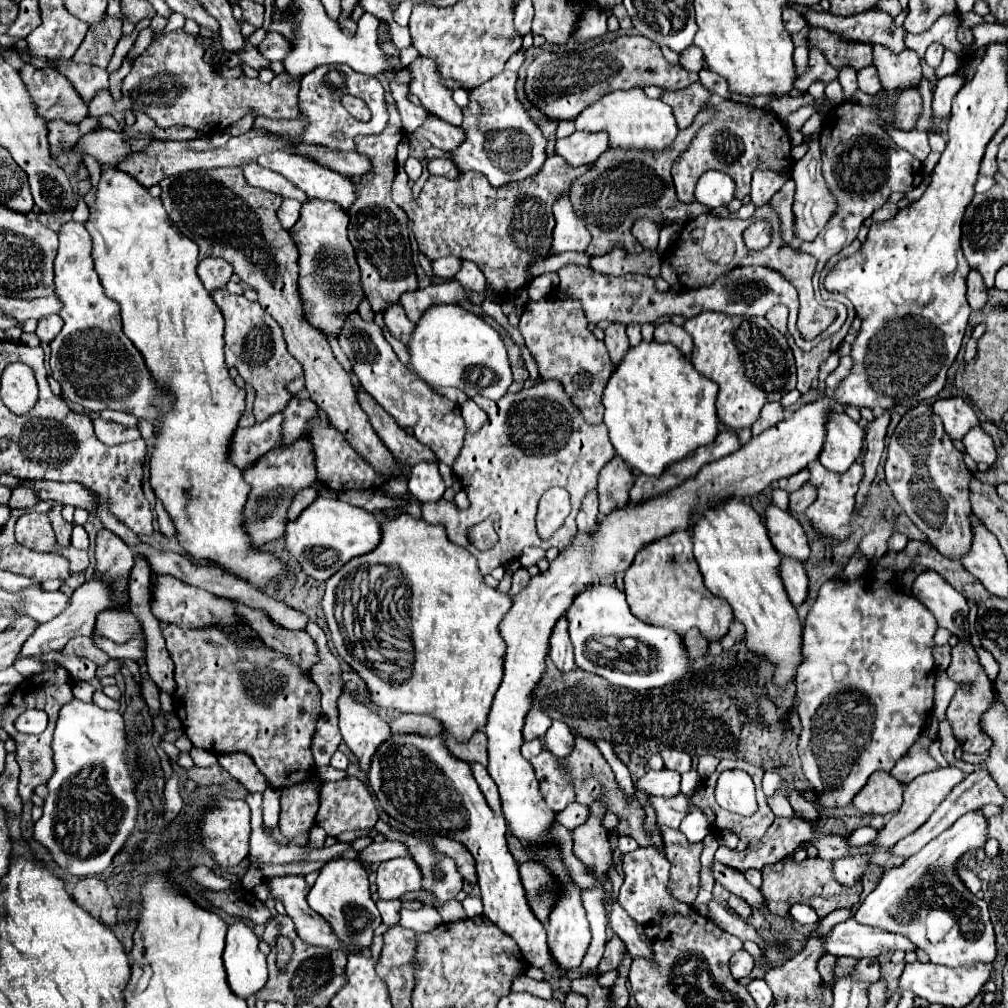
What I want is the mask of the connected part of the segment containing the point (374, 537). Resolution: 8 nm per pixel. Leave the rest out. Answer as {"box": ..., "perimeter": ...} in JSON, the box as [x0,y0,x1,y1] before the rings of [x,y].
{"box":[287,498,381,580],"perimeter":[[[317,498],[295,522],[287,524],[287,552],[315,580],[329,580],[349,560],[369,554],[381,542],[381,522],[373,512],[335,498]]]}

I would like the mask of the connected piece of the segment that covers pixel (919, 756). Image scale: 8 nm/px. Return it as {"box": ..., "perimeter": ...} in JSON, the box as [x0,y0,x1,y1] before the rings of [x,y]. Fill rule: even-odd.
{"box":[891,732,937,784],"perimeter":[[[923,732],[921,738],[915,742],[915,746],[909,750],[907,756],[903,756],[895,768],[891,770],[893,778],[897,778],[901,784],[909,784],[913,778],[917,778],[919,774],[925,774],[929,770],[937,770],[937,762],[927,754],[931,740],[927,738],[927,734]]]}

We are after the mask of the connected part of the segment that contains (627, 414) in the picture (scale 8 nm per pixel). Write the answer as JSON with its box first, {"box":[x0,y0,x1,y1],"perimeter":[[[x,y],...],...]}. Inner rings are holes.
{"box":[603,342,719,476],"perimeter":[[[641,342],[639,346],[629,348],[627,356],[609,378],[603,394],[605,426],[609,430],[609,438],[615,452],[627,462],[629,468],[637,468],[649,476],[663,474],[669,462],[681,462],[681,458],[689,458],[689,454],[693,454],[697,446],[707,446],[717,436],[717,390],[719,386],[713,380],[699,374],[693,368],[691,360],[685,358],[673,344]]]}

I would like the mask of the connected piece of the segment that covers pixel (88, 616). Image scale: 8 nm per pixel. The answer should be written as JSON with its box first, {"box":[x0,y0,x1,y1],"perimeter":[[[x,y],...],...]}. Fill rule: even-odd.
{"box":[17,580,113,658],"perimeter":[[[89,580],[85,582],[83,586],[79,586],[73,594],[71,594],[71,602],[69,606],[53,620],[41,624],[23,644],[21,652],[17,658],[31,658],[31,656],[41,656],[41,654],[47,654],[47,652],[57,652],[61,650],[71,638],[83,634],[83,636],[91,636],[93,634],[93,622],[97,618],[97,614],[101,610],[107,610],[109,606],[113,606],[111,602],[111,586],[101,582],[101,580]]]}

